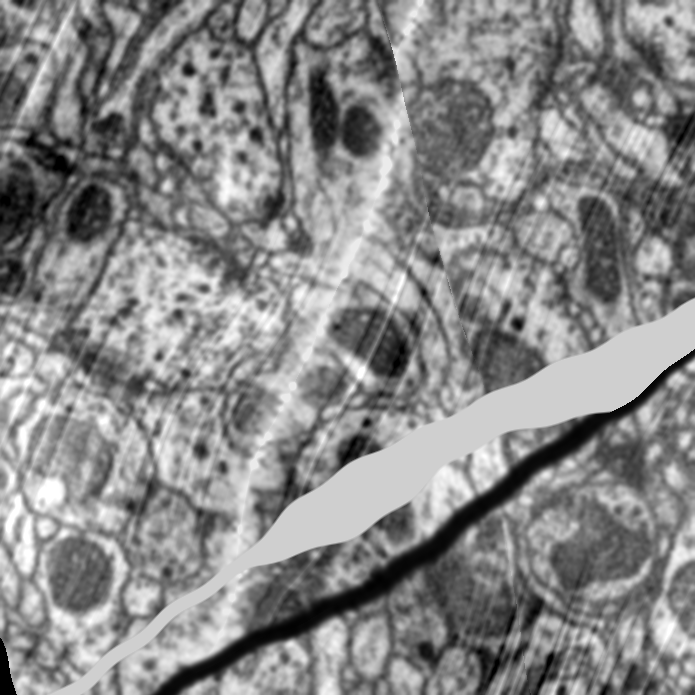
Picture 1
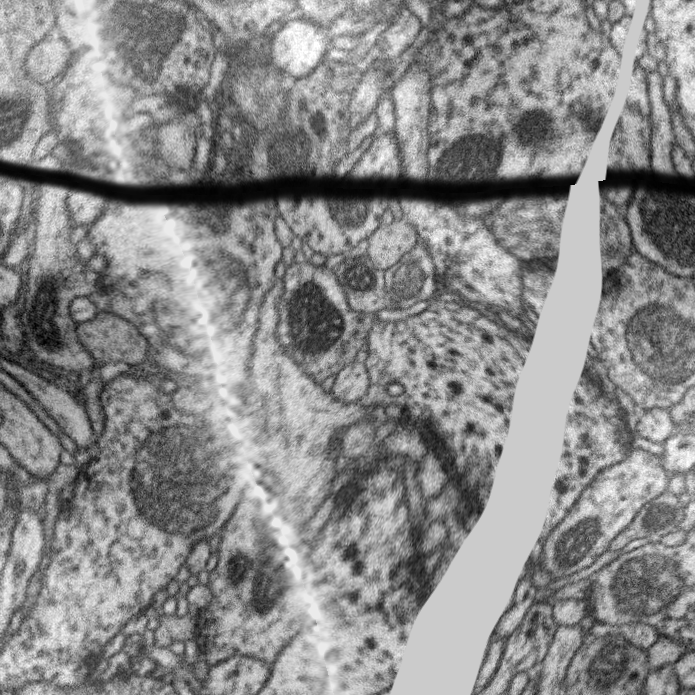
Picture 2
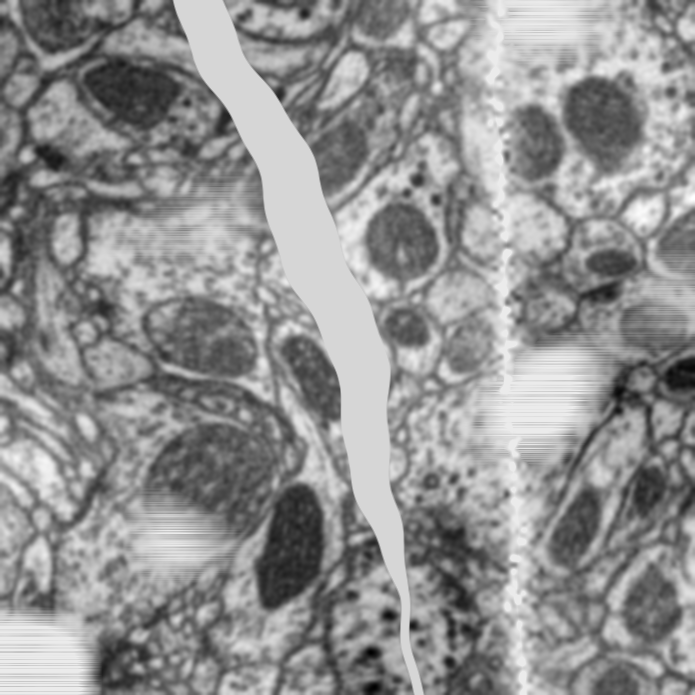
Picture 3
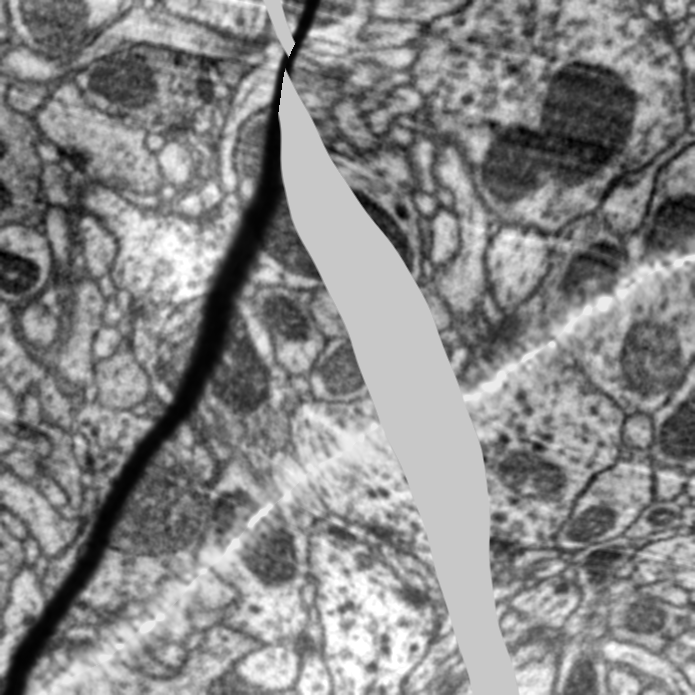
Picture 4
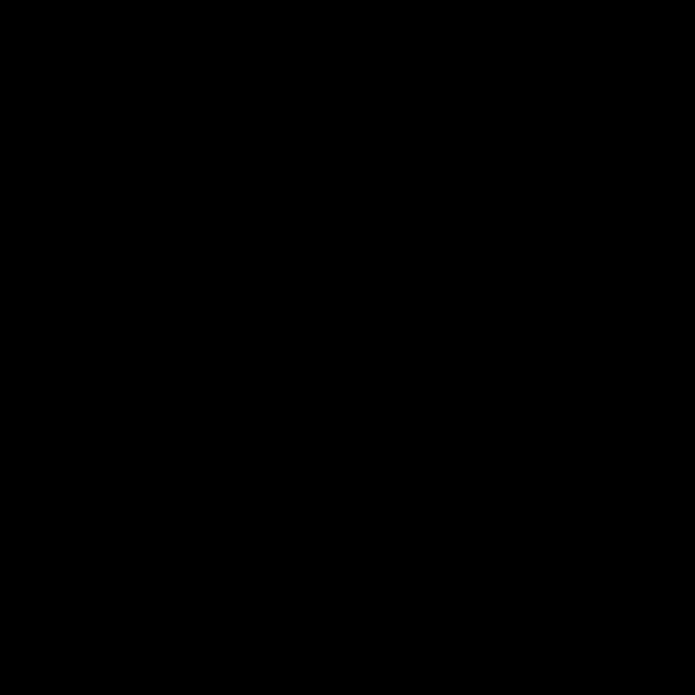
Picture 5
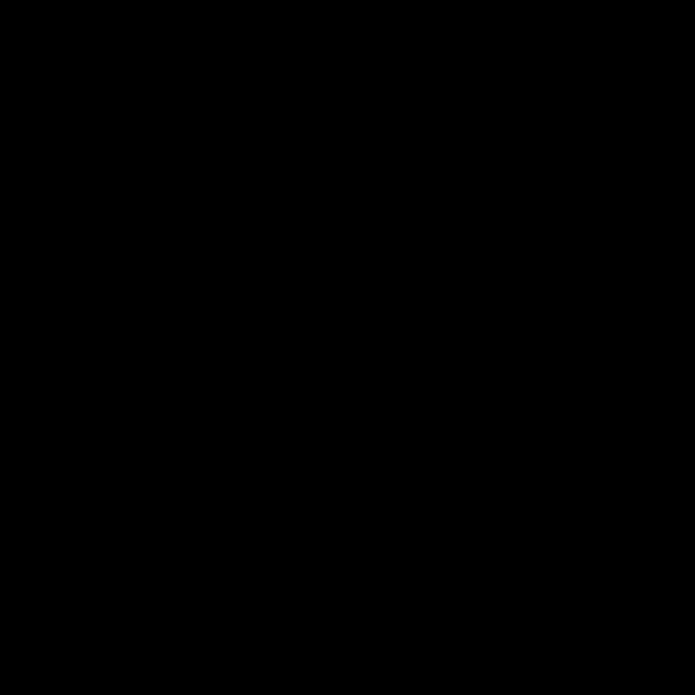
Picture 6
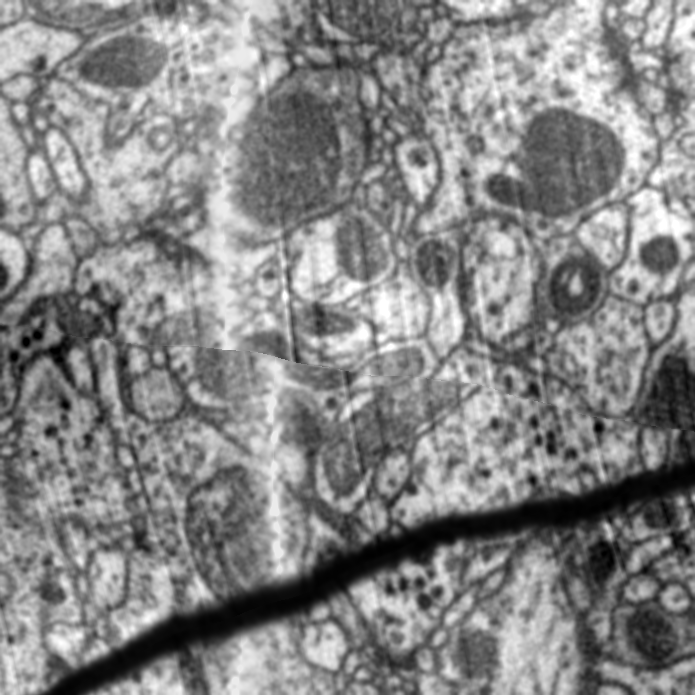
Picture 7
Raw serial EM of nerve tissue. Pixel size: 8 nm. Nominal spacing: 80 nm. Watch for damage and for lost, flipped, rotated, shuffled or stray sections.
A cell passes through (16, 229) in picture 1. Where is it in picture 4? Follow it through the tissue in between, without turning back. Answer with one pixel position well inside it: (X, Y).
(692, 560)

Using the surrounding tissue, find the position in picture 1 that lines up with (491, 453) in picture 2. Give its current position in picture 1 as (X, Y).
(151, 257)

